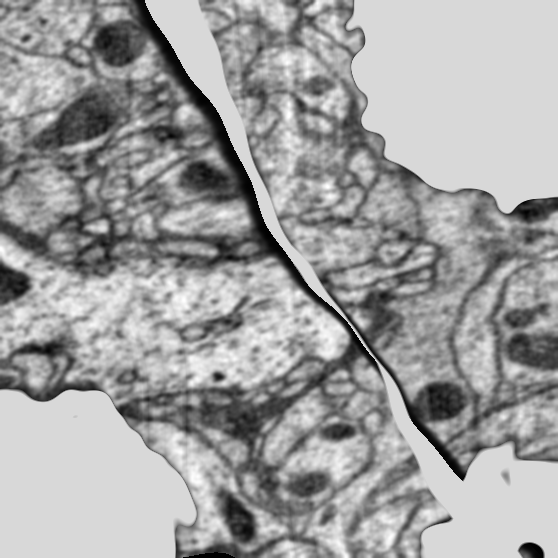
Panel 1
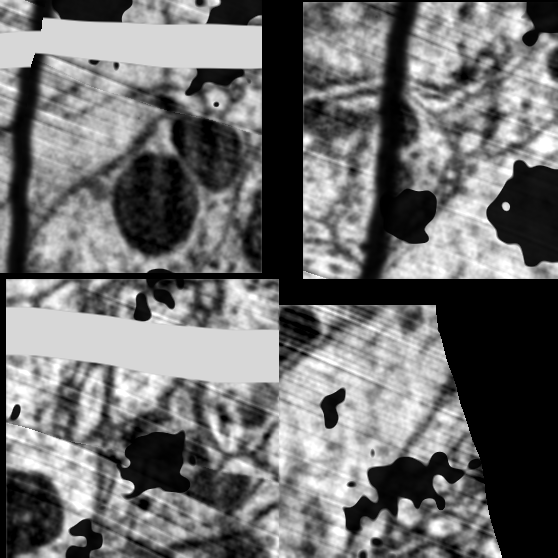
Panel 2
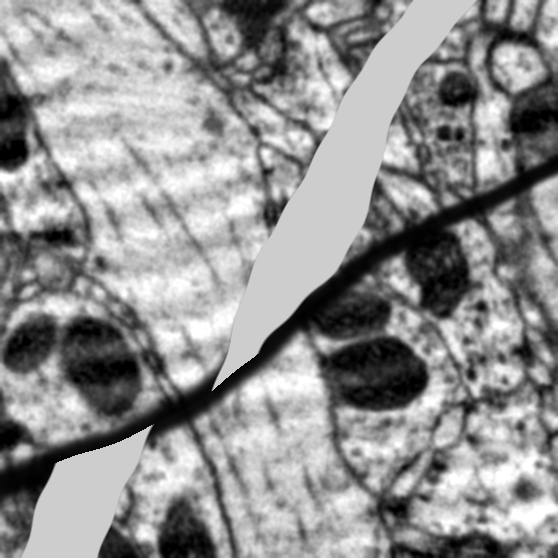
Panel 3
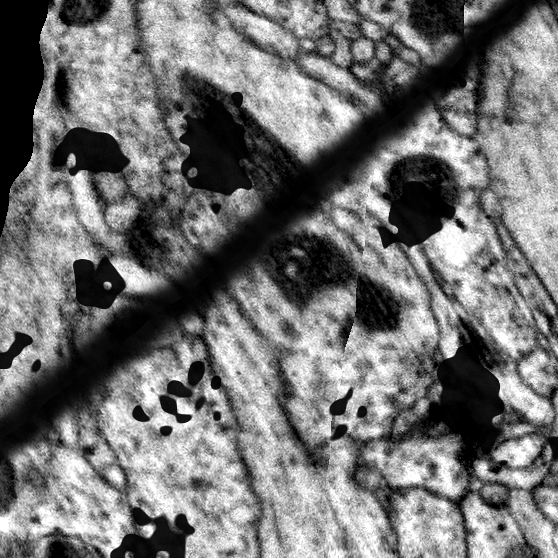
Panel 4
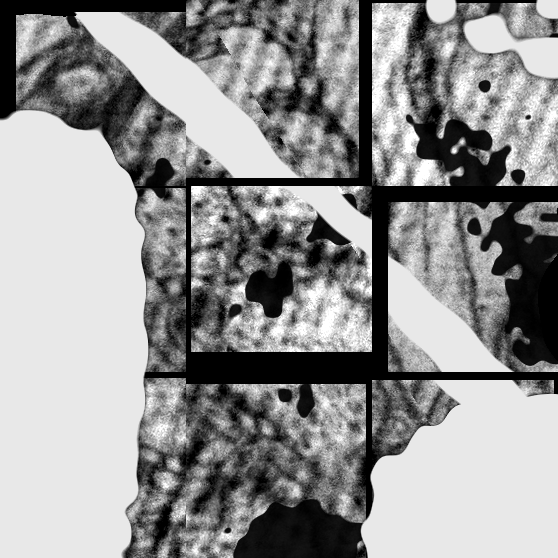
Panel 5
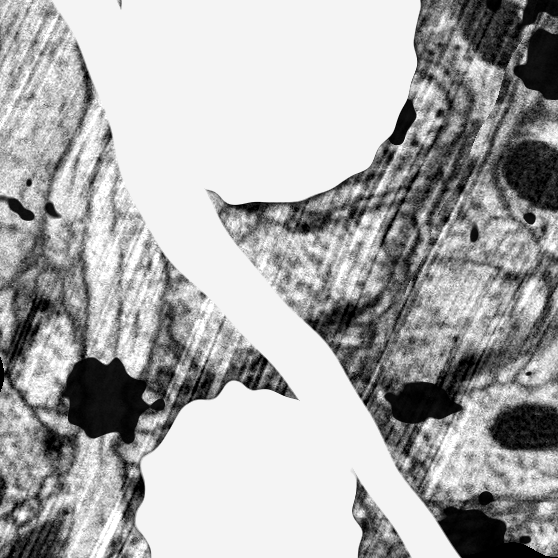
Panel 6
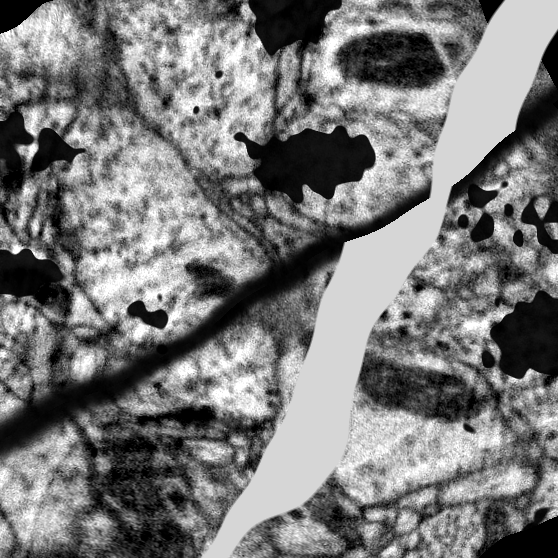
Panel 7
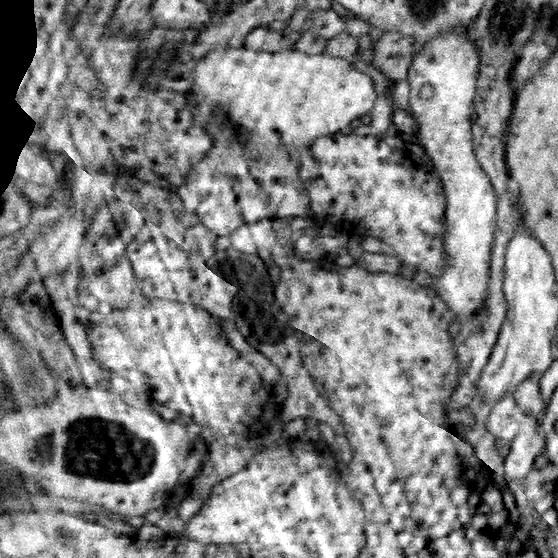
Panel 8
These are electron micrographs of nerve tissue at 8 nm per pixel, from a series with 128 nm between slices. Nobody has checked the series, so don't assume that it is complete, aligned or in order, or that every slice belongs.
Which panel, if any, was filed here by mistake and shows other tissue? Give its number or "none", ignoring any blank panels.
1

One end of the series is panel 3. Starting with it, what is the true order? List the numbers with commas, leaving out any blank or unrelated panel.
3, 2, 4, 7, 8, 5, 6

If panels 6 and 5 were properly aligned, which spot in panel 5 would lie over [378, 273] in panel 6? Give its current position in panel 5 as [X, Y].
[224, 333]

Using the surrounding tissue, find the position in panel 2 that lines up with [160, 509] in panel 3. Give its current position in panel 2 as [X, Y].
[11, 7]

